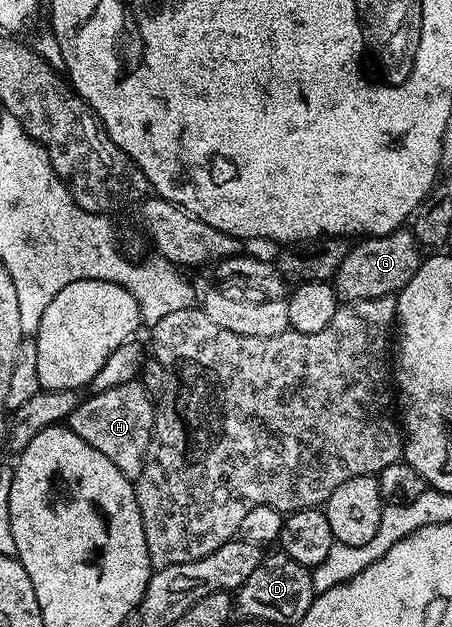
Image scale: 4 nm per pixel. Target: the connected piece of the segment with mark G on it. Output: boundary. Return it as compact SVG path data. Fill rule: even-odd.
M405 227L387 234L386 237L367 237L358 240L356 244L350 248L347 259L339 263L339 271L331 282L342 302L376 299L400 293L423 260L417 240Z

